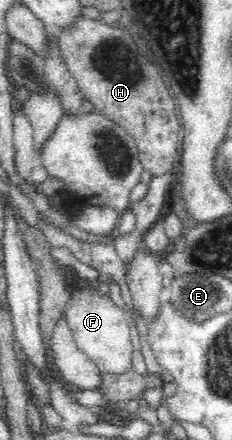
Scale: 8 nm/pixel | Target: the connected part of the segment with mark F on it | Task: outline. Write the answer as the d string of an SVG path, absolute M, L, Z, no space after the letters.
M88 286L72 292L68 302L64 304L63 313L77 349L81 350L103 374L121 375L131 367L134 351L131 320L135 319L131 309L121 309L111 301L110 296L103 297L99 295L99 291Z

